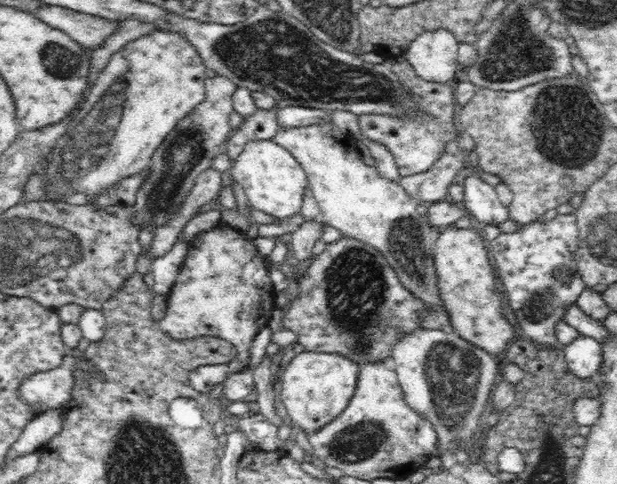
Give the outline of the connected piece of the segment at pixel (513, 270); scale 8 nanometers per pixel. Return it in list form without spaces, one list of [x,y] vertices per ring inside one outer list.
[[[574,212],[557,214],[552,220],[522,225],[515,232],[500,232],[488,243],[496,261],[510,308],[527,338],[546,346],[560,345],[554,333],[556,322],[563,320],[566,306],[573,304],[588,287],[577,273],[578,225]]]

